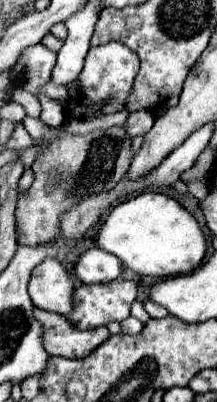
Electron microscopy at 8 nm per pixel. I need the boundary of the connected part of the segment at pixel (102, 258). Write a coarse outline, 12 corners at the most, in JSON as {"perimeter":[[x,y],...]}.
{"perimeter":[[99,247],[85,251],[75,265],[81,283],[117,279],[123,263]]}

